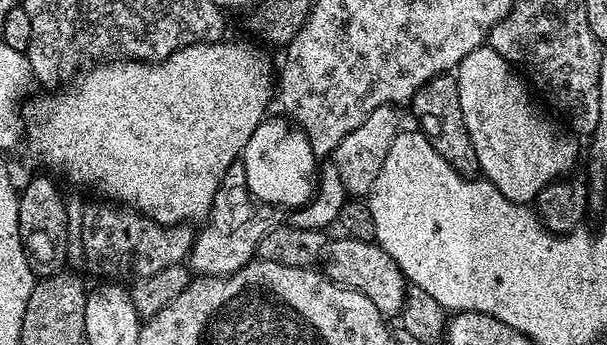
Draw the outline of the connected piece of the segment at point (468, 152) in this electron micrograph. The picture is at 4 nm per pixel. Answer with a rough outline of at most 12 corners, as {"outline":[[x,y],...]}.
{"outline":[[434,76],[409,101],[418,131],[468,178],[480,175],[459,81]]}

